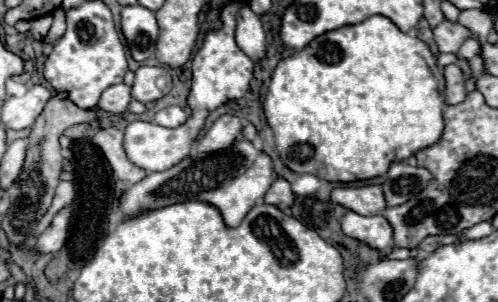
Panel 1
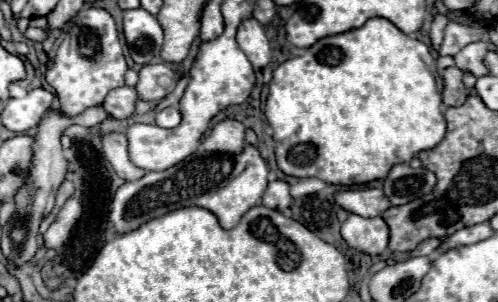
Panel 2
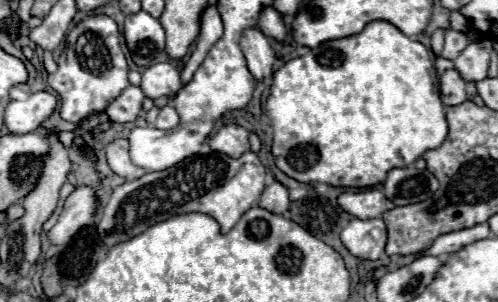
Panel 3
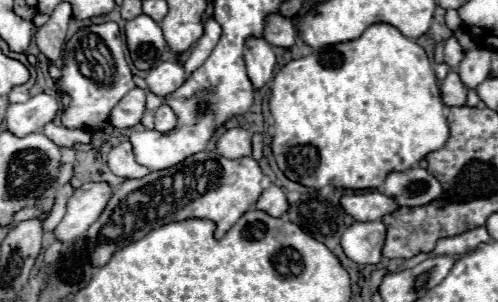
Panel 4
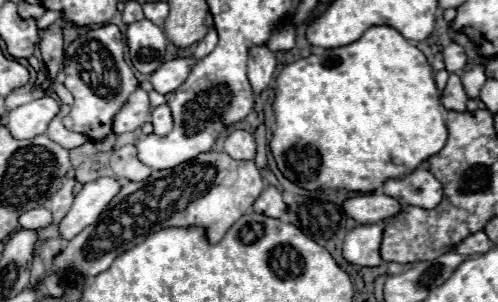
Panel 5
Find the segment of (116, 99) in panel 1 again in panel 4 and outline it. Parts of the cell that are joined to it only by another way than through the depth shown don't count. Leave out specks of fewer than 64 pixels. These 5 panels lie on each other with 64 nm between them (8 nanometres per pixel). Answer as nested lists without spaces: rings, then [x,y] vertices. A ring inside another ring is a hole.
[[[134,88],[114,106],[110,114],[110,124],[114,128],[134,128],[142,122],[144,112],[146,112],[146,92]]]

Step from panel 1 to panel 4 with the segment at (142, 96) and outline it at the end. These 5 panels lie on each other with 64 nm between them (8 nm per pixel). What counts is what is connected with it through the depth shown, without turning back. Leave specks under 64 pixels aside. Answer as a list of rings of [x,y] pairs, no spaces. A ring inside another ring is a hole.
[[[162,62],[156,68],[152,68],[146,76],[150,92],[158,96],[172,94],[176,88],[184,84],[184,80],[186,80],[186,72],[180,62]]]

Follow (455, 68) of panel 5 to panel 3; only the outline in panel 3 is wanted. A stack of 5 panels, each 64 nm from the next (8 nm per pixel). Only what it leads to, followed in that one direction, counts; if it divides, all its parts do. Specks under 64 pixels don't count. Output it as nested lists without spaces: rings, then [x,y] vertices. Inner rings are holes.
[[[446,30],[446,44],[444,44],[444,50],[442,50],[442,58],[456,60],[460,56],[460,52],[472,40],[476,40],[474,34],[462,34],[462,32],[456,32],[456,30]]]

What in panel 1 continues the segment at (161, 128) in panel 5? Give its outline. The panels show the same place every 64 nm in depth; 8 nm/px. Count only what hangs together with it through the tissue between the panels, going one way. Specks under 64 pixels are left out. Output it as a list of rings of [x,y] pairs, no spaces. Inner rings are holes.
[[[168,106],[168,108],[156,112],[156,124],[164,126],[164,128],[176,128],[176,126],[184,124],[186,118],[188,118],[188,114],[180,106]]]

